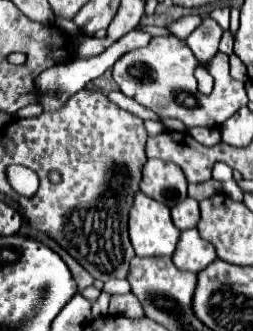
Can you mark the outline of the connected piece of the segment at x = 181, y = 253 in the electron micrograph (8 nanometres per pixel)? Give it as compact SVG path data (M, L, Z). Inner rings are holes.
M189 228L181 232L177 248L173 252L173 260L177 268L199 272L201 268L205 268L205 264L211 264L215 258L217 258L215 248L199 236L197 228Z

